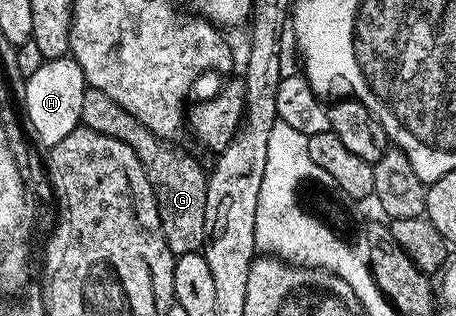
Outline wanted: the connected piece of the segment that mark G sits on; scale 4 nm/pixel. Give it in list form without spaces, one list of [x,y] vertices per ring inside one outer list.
[[[89,87],[83,93],[81,123],[95,129],[97,133],[107,133],[107,137],[115,137],[123,141],[123,145],[131,145],[131,149],[135,149],[135,157],[139,157],[155,189],[163,237],[169,248],[173,250],[174,256],[201,251],[205,245],[209,184],[206,168],[201,168],[191,156],[176,151],[173,145],[160,139],[151,129],[147,129],[147,125],[139,121],[139,117],[131,117],[131,113],[123,109],[123,105],[111,101],[107,93],[99,93],[99,89],[94,87]]]

